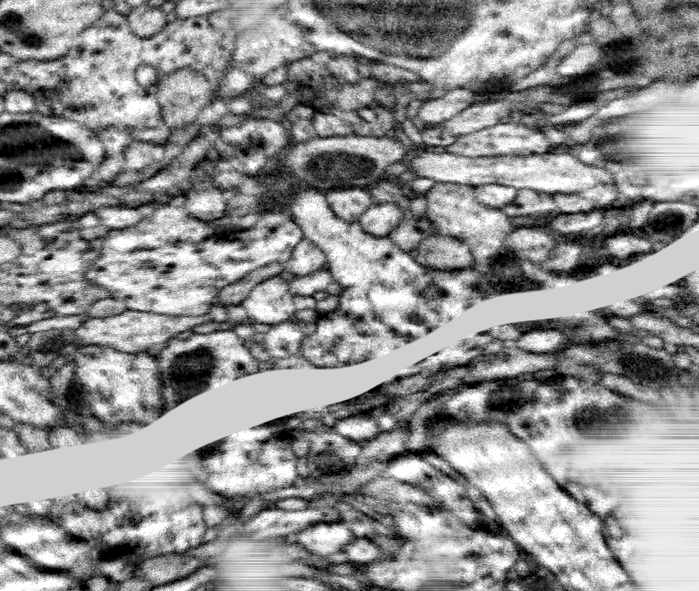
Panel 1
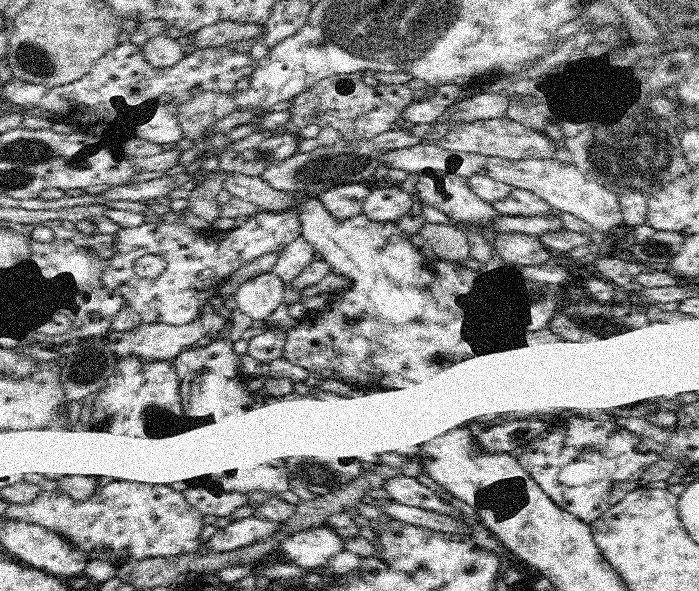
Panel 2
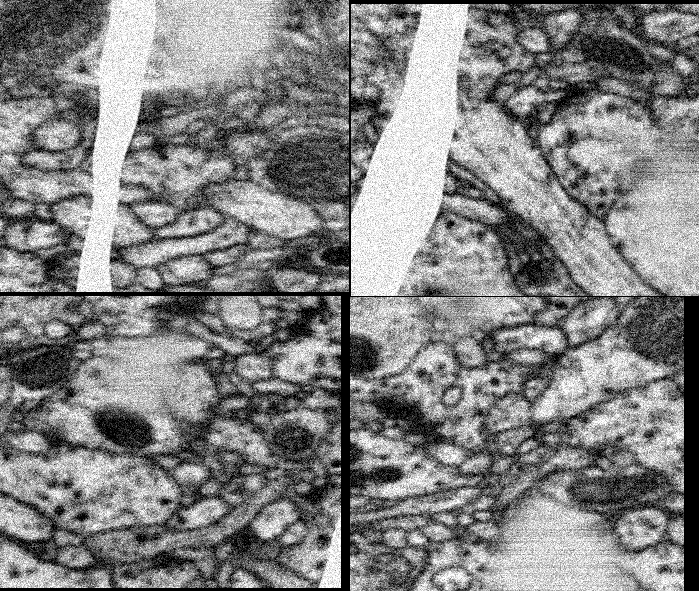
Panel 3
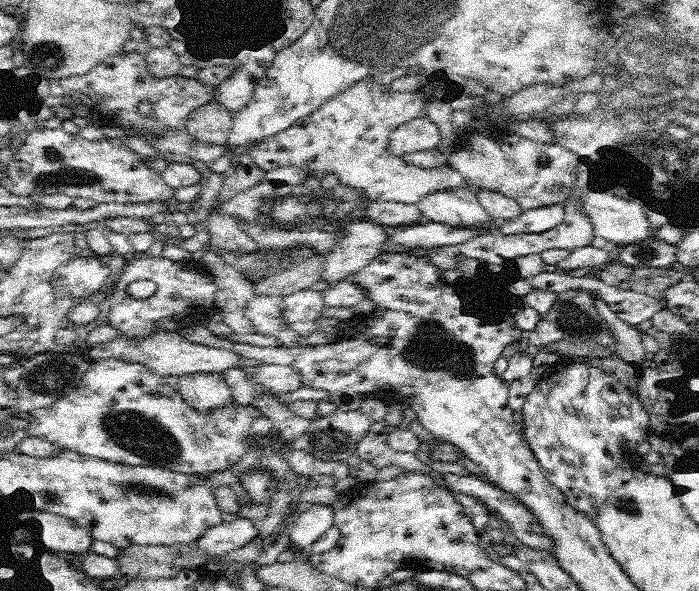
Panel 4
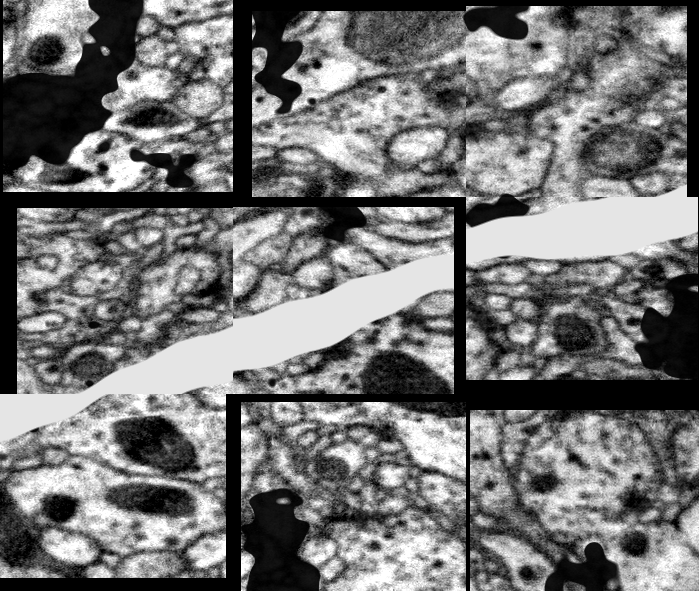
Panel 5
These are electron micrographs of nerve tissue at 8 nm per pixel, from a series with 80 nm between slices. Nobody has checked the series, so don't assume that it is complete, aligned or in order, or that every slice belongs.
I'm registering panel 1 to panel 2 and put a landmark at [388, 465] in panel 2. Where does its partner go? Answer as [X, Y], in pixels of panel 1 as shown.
[383, 438]

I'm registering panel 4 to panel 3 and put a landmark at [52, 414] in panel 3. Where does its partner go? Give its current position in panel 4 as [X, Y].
[64, 423]

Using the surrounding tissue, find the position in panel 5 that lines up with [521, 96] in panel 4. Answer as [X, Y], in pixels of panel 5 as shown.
[503, 94]

